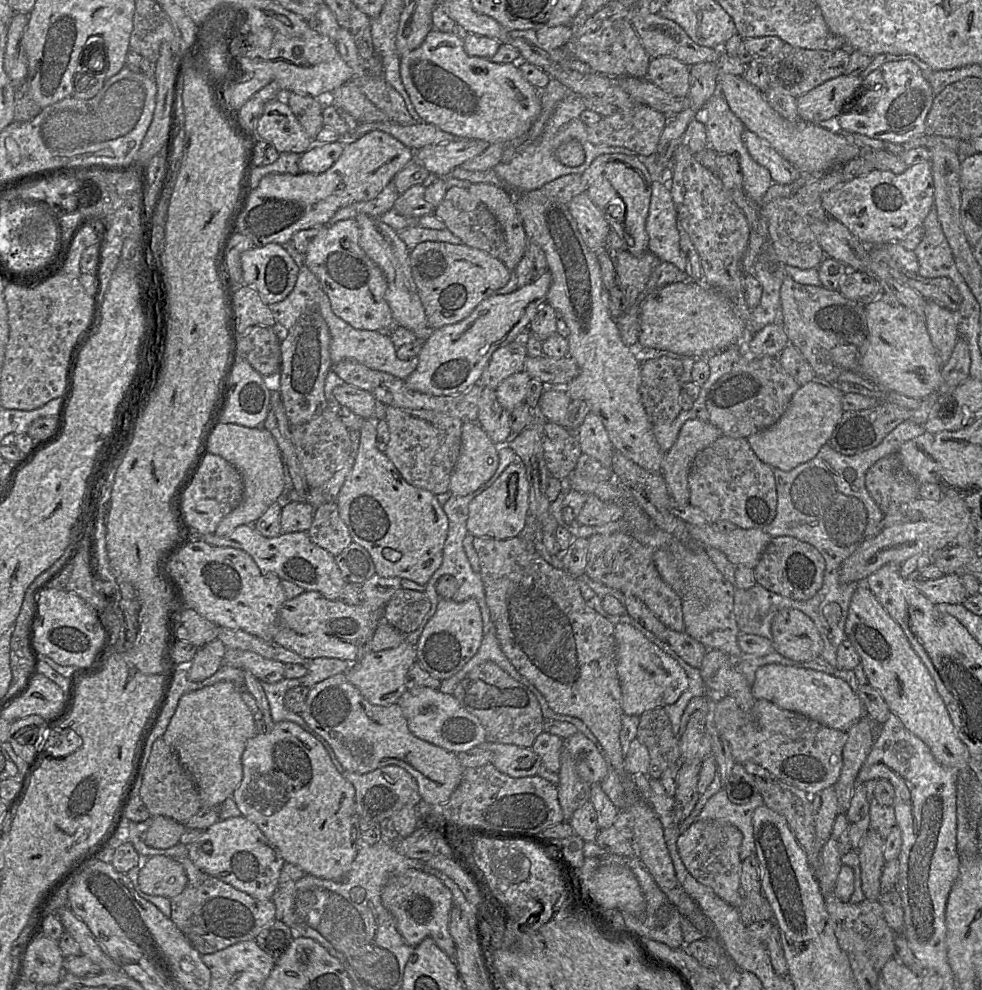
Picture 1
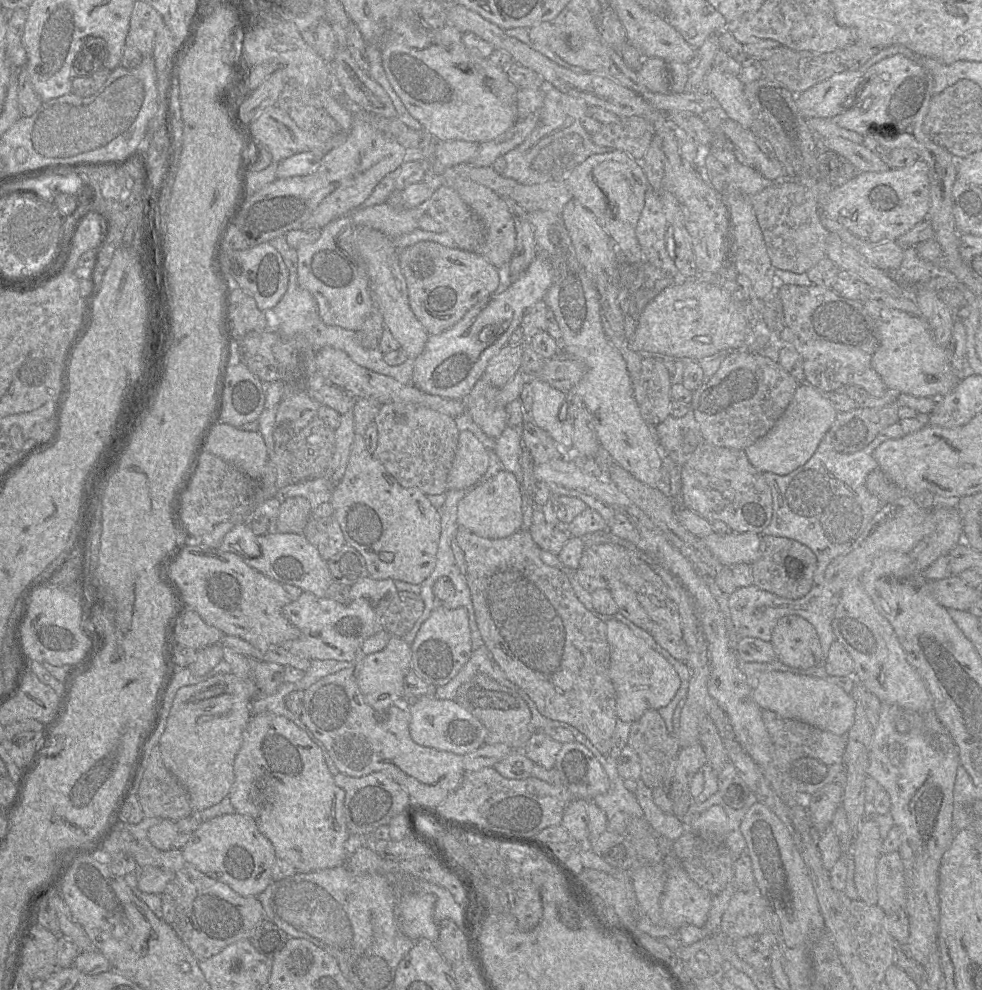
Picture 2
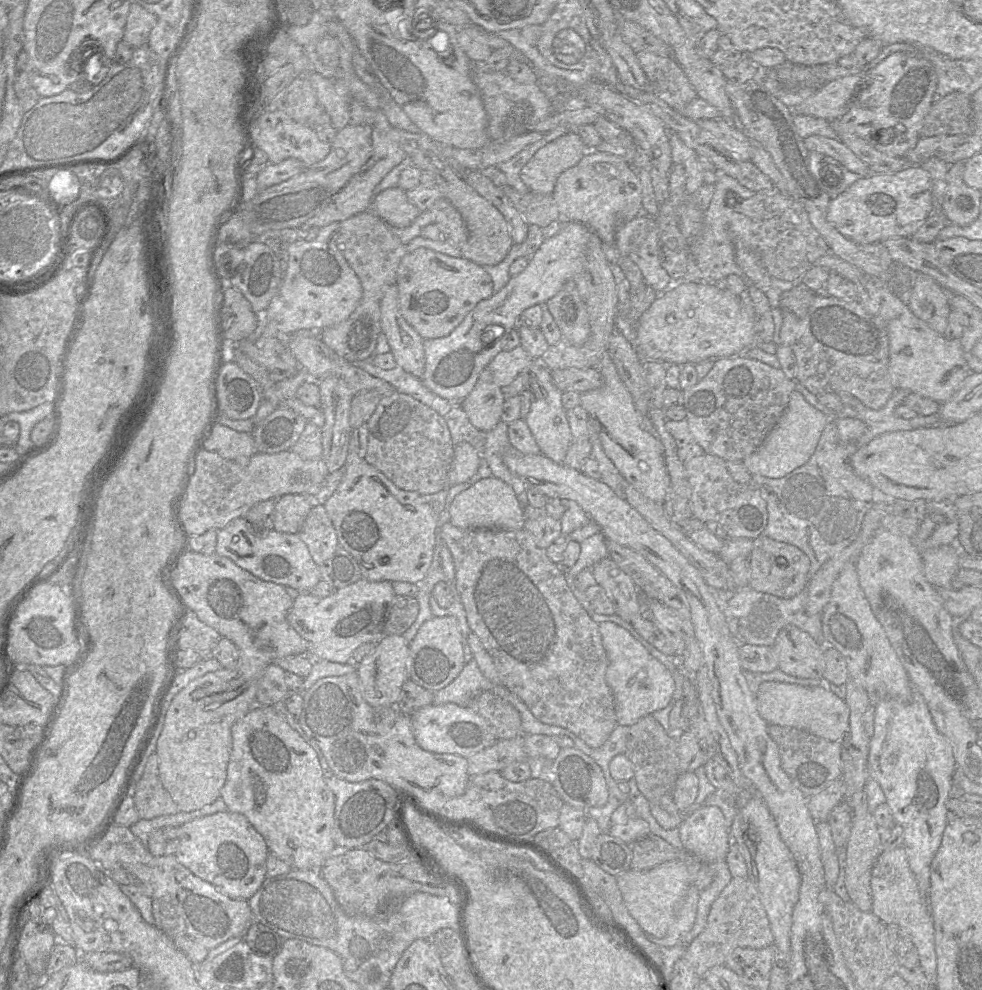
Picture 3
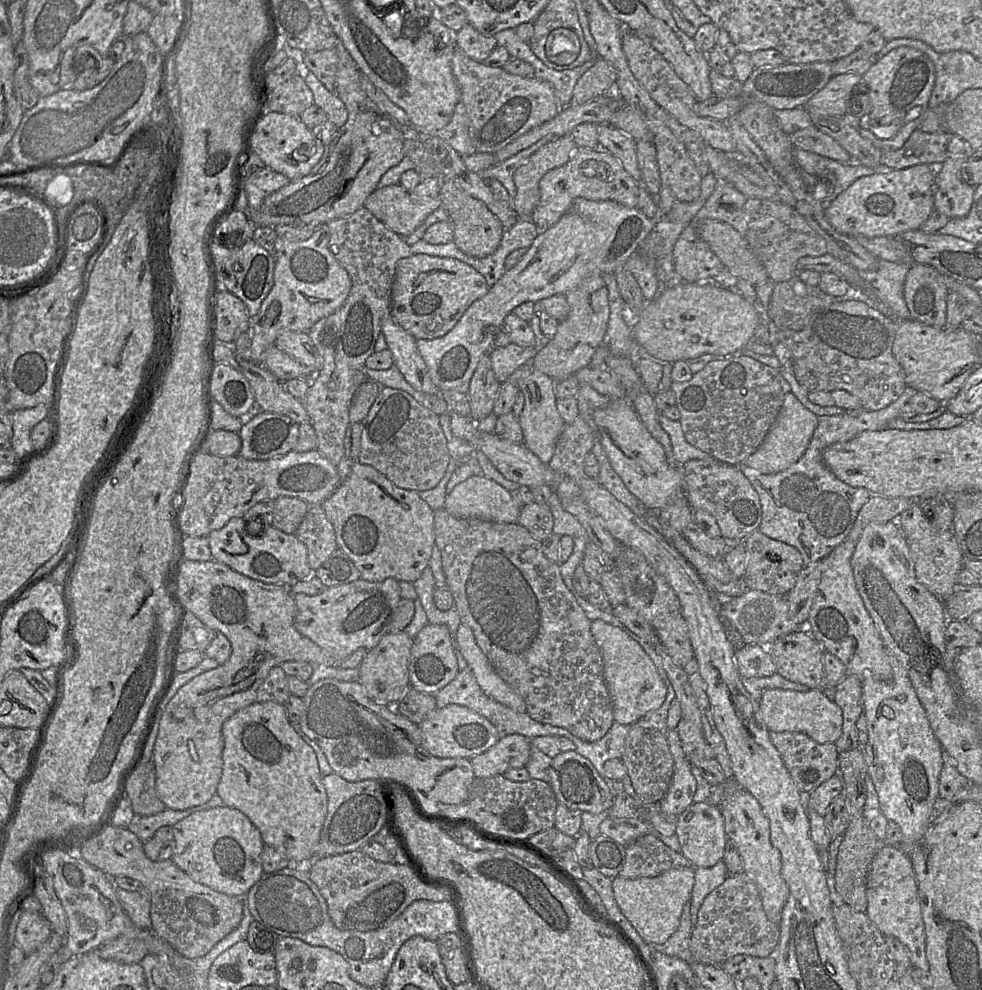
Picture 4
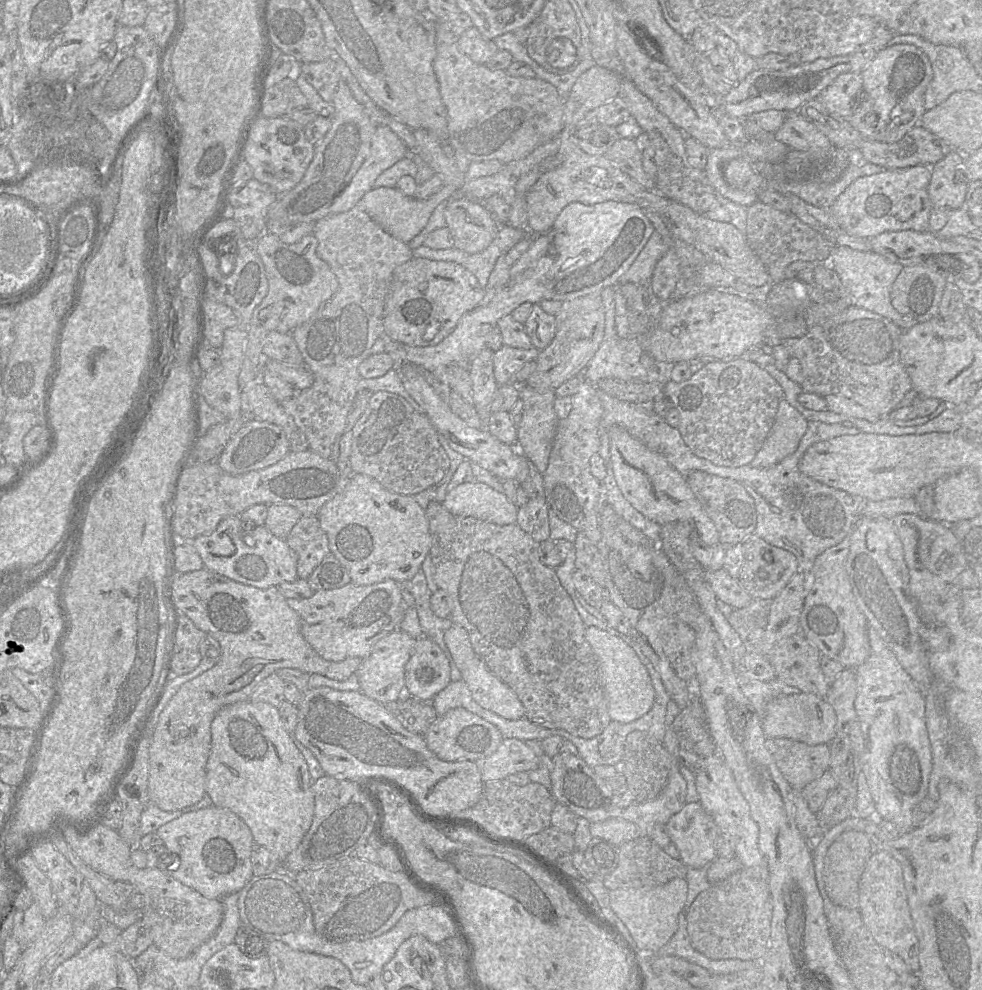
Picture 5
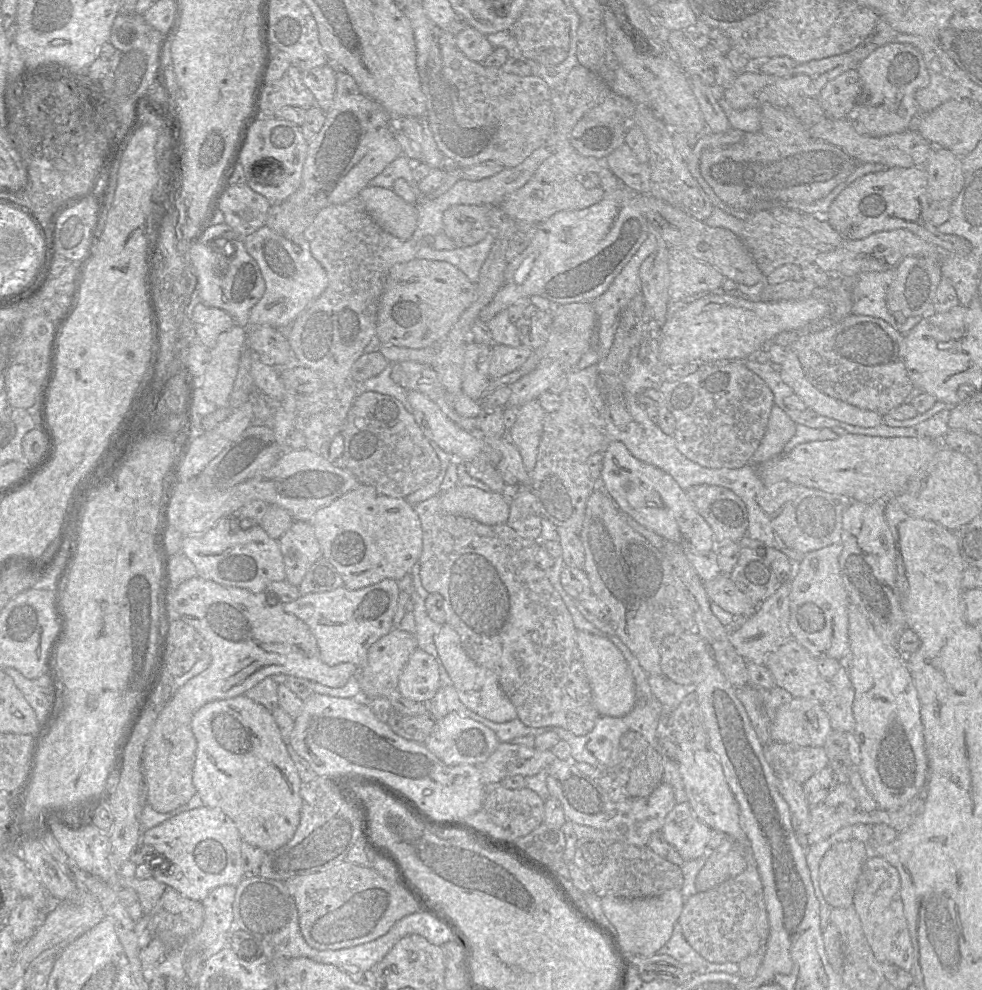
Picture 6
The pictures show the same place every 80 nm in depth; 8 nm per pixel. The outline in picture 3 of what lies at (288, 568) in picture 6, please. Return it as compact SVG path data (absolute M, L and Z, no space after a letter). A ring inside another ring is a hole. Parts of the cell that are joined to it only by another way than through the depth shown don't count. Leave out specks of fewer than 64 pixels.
M324 505L311 508L297 534L318 566L329 559L339 546L336 530Z

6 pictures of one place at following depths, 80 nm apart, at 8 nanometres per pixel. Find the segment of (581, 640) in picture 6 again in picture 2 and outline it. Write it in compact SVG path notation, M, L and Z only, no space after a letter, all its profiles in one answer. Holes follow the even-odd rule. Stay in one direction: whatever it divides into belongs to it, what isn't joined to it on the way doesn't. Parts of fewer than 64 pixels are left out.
M618 620L606 622L607 641L610 646L609 676L616 693L617 718L633 723L648 710L658 710L669 704L680 687L680 678L674 667L642 638L636 636L624 623Z

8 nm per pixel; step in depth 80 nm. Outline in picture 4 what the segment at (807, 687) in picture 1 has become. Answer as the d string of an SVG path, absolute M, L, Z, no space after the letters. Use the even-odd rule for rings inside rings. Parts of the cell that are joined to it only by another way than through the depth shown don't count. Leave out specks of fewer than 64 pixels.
M767 689L759 701L759 710L761 720L769 731L801 732L820 744L835 743L842 734L842 710L823 689L809 689L806 692Z

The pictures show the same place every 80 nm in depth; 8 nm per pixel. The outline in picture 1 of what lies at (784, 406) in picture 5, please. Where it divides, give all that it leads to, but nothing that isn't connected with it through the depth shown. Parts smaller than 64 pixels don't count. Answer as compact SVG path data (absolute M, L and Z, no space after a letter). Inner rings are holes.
M814 380L801 385L777 423L747 438L751 449L763 463L773 469L790 471L808 462L828 443L843 416L843 396L844 393L836 384Z

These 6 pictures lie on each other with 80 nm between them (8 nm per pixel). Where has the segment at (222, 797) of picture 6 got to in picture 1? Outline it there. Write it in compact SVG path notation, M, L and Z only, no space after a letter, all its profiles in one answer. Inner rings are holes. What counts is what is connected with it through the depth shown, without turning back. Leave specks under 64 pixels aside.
M281 721L275 723L268 733L258 733L247 741L242 755L242 768L243 777L235 789L232 799L242 816L255 823L265 837L279 850L283 860L286 863L295 865L306 875L323 879L340 879L344 877L358 855L358 850L364 844L361 838L361 819L356 811L354 786L337 771L323 745L296 723Z

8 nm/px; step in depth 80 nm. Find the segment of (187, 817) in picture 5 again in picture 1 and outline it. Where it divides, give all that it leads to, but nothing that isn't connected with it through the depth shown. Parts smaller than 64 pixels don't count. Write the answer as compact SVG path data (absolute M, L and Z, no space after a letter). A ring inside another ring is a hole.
M242 815L217 821L187 847L189 859L198 869L255 899L271 900L279 887L279 875L285 861L279 850L265 837L258 826Z

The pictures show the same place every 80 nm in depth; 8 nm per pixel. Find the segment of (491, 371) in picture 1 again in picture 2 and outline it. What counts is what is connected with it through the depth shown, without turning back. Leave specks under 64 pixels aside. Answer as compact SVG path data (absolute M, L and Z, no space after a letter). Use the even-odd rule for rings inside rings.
M506 345L489 361L483 378L500 390L517 373L521 372L522 356L521 346Z

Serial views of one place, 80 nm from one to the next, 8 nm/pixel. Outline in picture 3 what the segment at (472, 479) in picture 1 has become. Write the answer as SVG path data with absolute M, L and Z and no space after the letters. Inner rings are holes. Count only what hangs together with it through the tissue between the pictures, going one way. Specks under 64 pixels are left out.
M468 442L454 447L454 458L448 474L448 485L467 482L478 470L482 461L479 451Z

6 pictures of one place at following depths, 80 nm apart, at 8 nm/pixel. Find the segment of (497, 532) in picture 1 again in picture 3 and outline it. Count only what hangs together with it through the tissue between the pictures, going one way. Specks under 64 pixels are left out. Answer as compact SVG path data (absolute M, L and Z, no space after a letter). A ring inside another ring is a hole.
M496 477L481 479L459 493L449 508L450 522L461 529L525 529L523 507L512 487Z

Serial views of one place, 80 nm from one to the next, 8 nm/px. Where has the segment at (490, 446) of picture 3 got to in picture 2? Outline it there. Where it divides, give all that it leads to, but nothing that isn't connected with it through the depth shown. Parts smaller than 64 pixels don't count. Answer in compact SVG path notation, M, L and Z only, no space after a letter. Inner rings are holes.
M506 427L499 438L495 440L495 454L503 465L503 470L513 473L522 486L523 470L521 455L523 444L522 427Z

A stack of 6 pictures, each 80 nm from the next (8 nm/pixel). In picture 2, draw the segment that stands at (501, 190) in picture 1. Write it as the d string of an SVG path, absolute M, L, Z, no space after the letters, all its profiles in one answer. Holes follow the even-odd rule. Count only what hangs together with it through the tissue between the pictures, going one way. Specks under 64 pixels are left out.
M452 167L437 174L442 178L442 184L453 188L462 200L477 214L485 227L485 242L480 249L480 255L491 264L500 268L510 261L516 248L516 229L506 200L492 189L458 175Z

